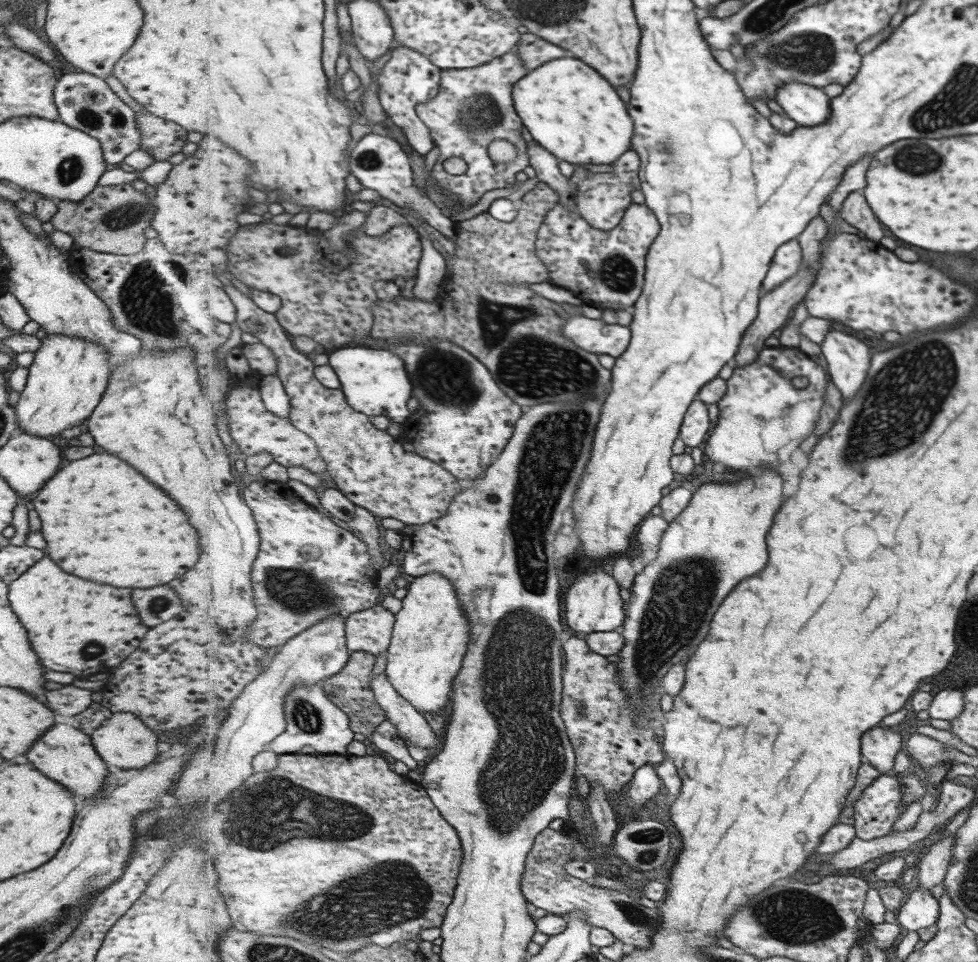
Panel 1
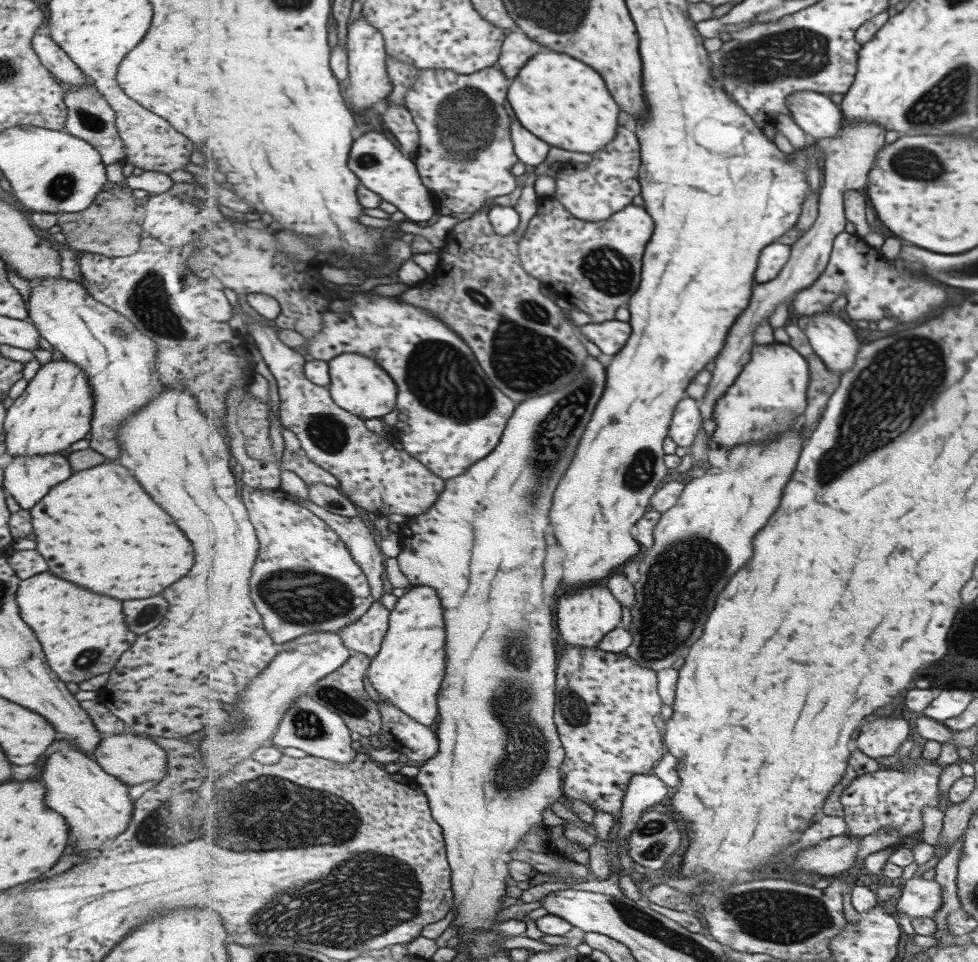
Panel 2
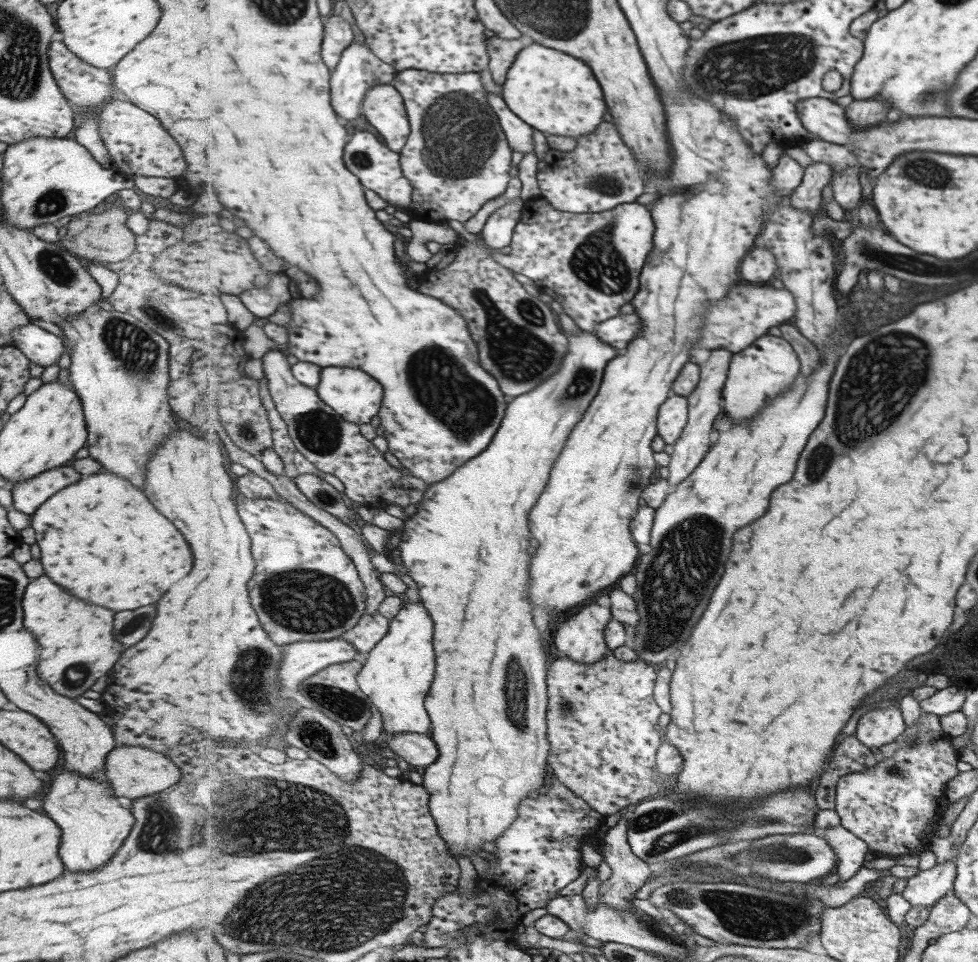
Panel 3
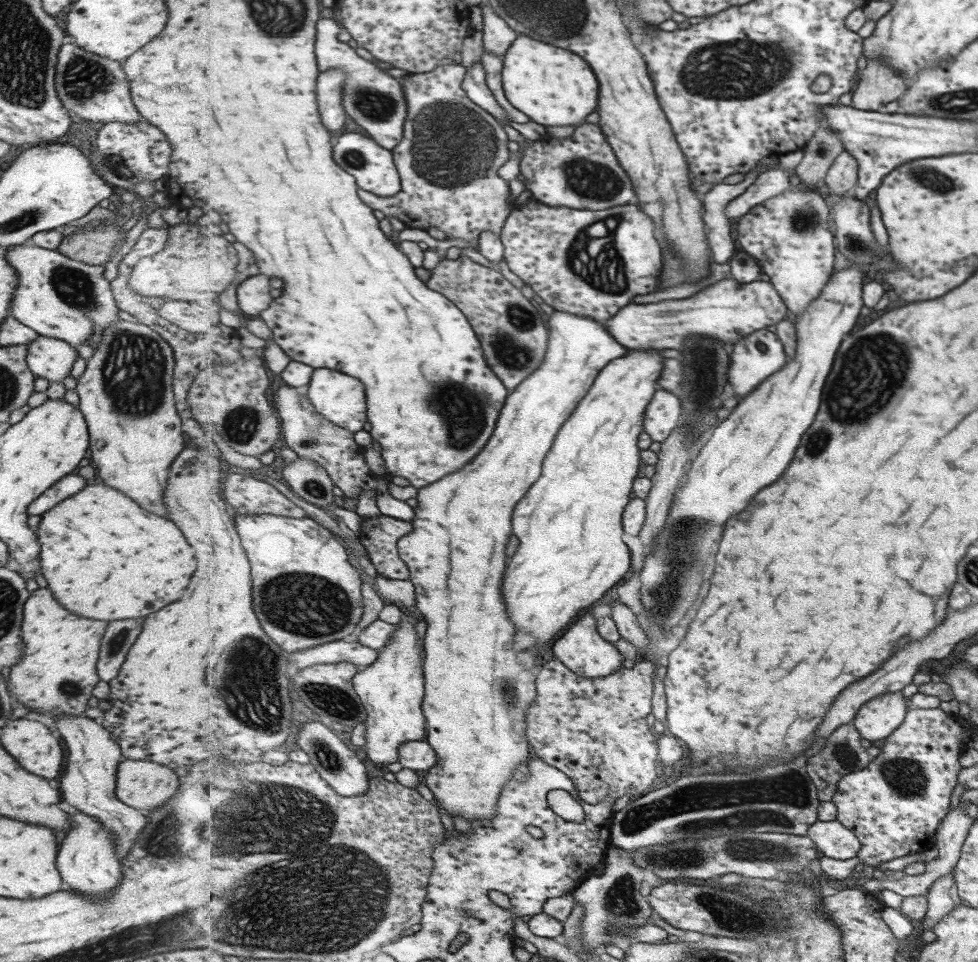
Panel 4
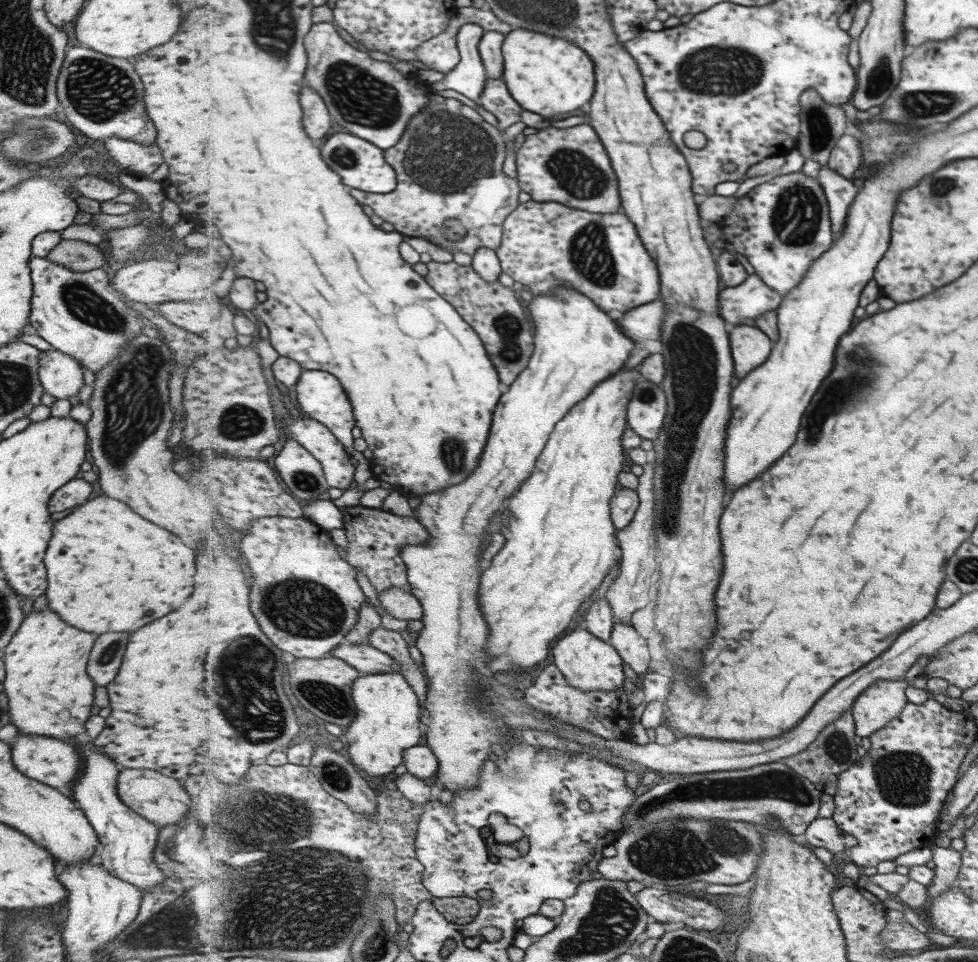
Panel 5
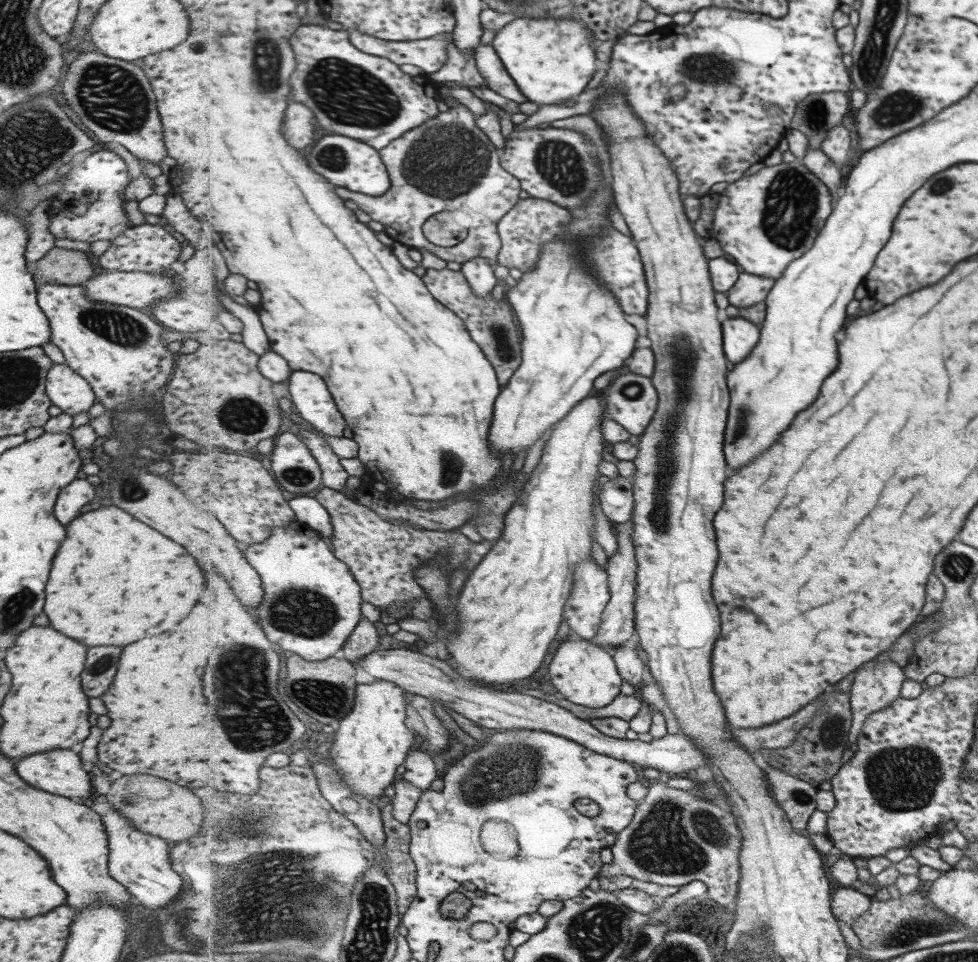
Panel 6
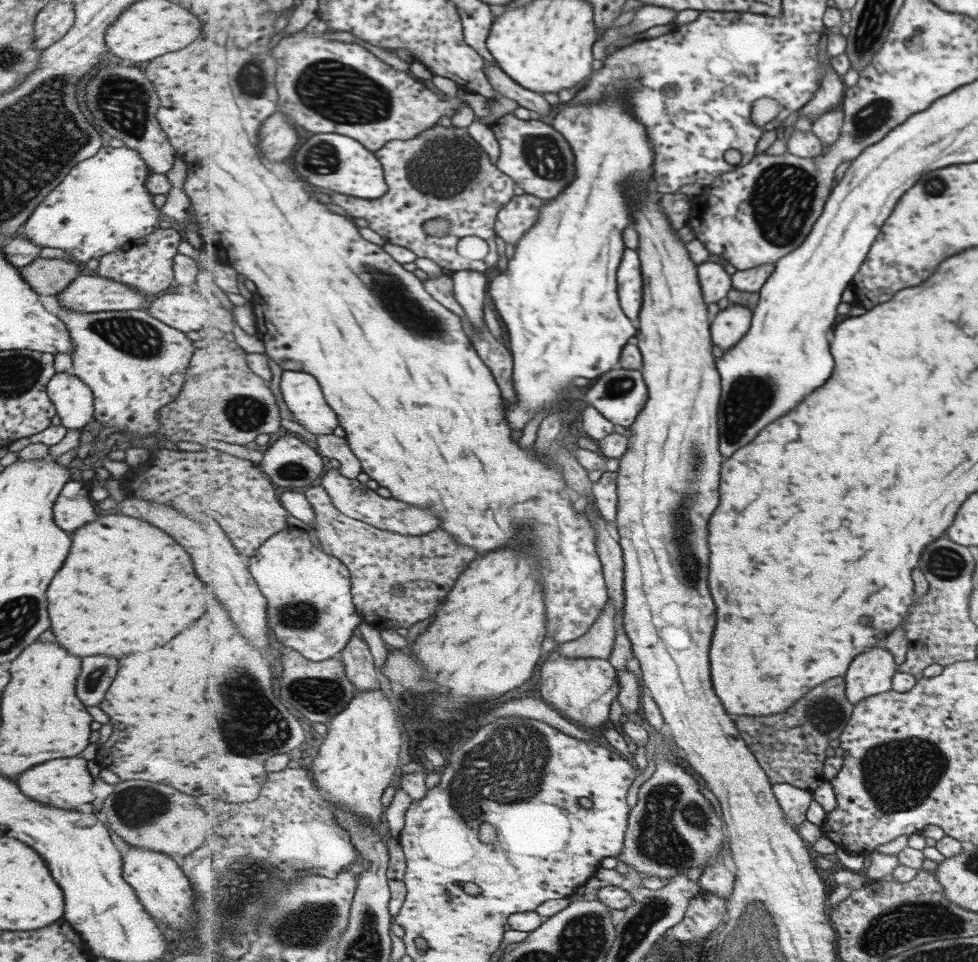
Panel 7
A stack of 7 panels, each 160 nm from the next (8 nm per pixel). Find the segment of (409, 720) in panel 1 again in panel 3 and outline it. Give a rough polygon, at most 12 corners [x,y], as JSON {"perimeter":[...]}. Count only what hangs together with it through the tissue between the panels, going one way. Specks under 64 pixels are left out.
{"perimeter":[[395,733],[387,742],[408,766],[428,767],[440,755],[430,734]]}

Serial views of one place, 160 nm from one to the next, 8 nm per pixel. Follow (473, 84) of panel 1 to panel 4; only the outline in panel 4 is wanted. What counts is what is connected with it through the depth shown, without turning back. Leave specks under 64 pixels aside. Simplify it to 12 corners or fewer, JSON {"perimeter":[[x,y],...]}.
{"perimeter":[[459,62],[401,80],[408,228],[479,246],[512,213],[509,131]]}

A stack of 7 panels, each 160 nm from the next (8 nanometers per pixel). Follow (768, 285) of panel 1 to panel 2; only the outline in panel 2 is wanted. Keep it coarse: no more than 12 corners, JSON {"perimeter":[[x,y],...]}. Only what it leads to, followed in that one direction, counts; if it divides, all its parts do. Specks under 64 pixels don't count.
{"perimeter":[[780,240],[761,253],[756,281],[777,278],[791,257],[792,246]]}

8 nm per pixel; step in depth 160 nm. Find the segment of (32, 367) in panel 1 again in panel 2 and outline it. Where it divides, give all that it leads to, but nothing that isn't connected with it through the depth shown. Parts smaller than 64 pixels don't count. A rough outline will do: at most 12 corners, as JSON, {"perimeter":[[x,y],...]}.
{"perimeter":[[65,357],[7,408],[11,458],[58,454],[90,432],[93,395]]}

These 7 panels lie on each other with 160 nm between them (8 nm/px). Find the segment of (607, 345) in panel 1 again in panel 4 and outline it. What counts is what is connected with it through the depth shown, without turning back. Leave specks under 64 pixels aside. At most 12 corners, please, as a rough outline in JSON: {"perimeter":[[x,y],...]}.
{"perimeter":[[729,277],[631,303],[604,324],[629,349],[733,347],[791,312],[771,281]]}

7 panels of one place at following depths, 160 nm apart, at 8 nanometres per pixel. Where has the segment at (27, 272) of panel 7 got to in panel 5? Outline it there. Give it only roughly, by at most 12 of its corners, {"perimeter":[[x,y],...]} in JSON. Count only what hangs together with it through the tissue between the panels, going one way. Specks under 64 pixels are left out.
{"perimeter":[[60,239],[45,258],[75,272],[105,262],[99,245]]}

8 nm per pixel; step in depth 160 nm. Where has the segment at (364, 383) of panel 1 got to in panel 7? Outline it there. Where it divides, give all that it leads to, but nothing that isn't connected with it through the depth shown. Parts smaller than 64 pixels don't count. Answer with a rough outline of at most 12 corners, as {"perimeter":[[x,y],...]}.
{"perimeter":[[284,370],[280,391],[297,423],[317,436],[339,426],[321,383]]}

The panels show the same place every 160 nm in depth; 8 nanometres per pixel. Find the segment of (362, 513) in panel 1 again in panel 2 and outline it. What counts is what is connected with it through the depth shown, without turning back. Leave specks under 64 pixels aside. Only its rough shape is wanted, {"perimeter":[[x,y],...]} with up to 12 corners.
{"perimeter":[[293,498],[324,519],[360,563],[377,601],[387,556],[361,516],[329,512]]}

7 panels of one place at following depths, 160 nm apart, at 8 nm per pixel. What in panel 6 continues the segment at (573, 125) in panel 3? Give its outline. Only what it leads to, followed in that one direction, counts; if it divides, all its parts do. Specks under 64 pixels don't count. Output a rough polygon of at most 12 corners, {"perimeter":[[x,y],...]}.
{"perimeter":[[516,18],[492,42],[528,100],[563,104],[597,72],[576,18]]}

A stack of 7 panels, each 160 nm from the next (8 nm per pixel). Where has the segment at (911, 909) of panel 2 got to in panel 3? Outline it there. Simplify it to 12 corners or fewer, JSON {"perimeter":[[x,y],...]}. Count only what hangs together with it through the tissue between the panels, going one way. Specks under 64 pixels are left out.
{"perimeter":[[955,858],[907,879],[911,907],[933,907],[952,891]]}

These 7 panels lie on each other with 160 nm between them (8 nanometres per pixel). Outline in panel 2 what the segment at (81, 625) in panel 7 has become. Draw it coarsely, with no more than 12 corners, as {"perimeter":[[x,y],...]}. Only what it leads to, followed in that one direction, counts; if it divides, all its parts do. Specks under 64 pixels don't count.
{"perimeter":[[113,462],[28,511],[48,571],[117,600],[185,576],[189,540]]}

